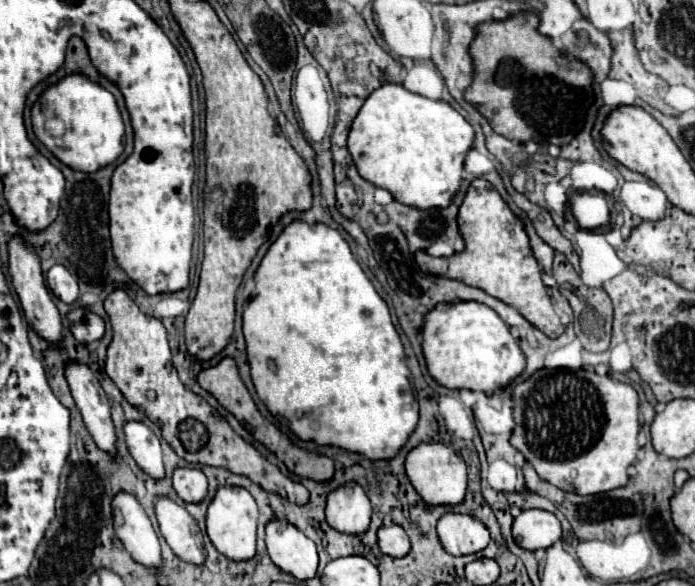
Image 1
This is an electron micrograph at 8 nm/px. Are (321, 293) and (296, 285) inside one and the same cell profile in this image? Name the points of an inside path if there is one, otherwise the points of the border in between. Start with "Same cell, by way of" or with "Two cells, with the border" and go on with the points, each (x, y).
Same cell, by way of (325, 291), (313, 276)

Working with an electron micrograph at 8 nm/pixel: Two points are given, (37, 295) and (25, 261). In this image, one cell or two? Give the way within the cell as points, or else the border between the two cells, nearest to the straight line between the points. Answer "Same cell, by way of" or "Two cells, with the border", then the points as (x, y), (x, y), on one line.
Same cell, by way of (30, 279)

